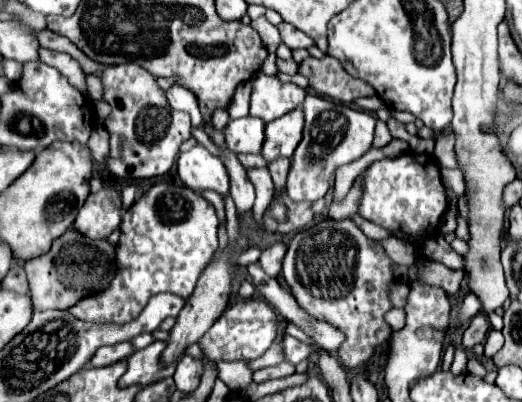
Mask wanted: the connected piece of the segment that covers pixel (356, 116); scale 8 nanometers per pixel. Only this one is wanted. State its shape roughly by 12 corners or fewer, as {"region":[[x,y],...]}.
{"region":[[306,94],[286,194],[316,202],[370,148],[368,112]]}

